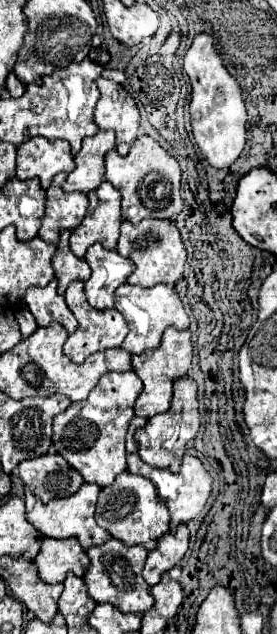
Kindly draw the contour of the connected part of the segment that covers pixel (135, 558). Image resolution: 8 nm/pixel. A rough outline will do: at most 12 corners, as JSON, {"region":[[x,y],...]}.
{"region":[[109,540],[89,548],[87,594],[121,612],[153,606],[147,550]]}

